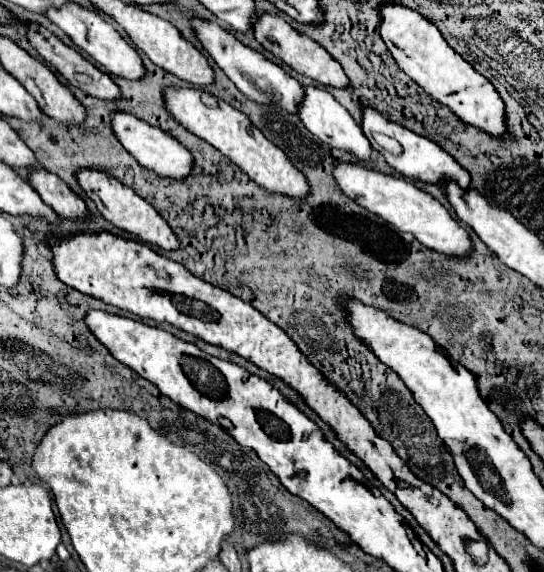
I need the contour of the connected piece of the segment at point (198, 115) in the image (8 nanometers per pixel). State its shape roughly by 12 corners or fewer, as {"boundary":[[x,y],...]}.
{"boundary":[[163,88],[165,110],[269,192],[309,184],[247,116],[205,88]]}

